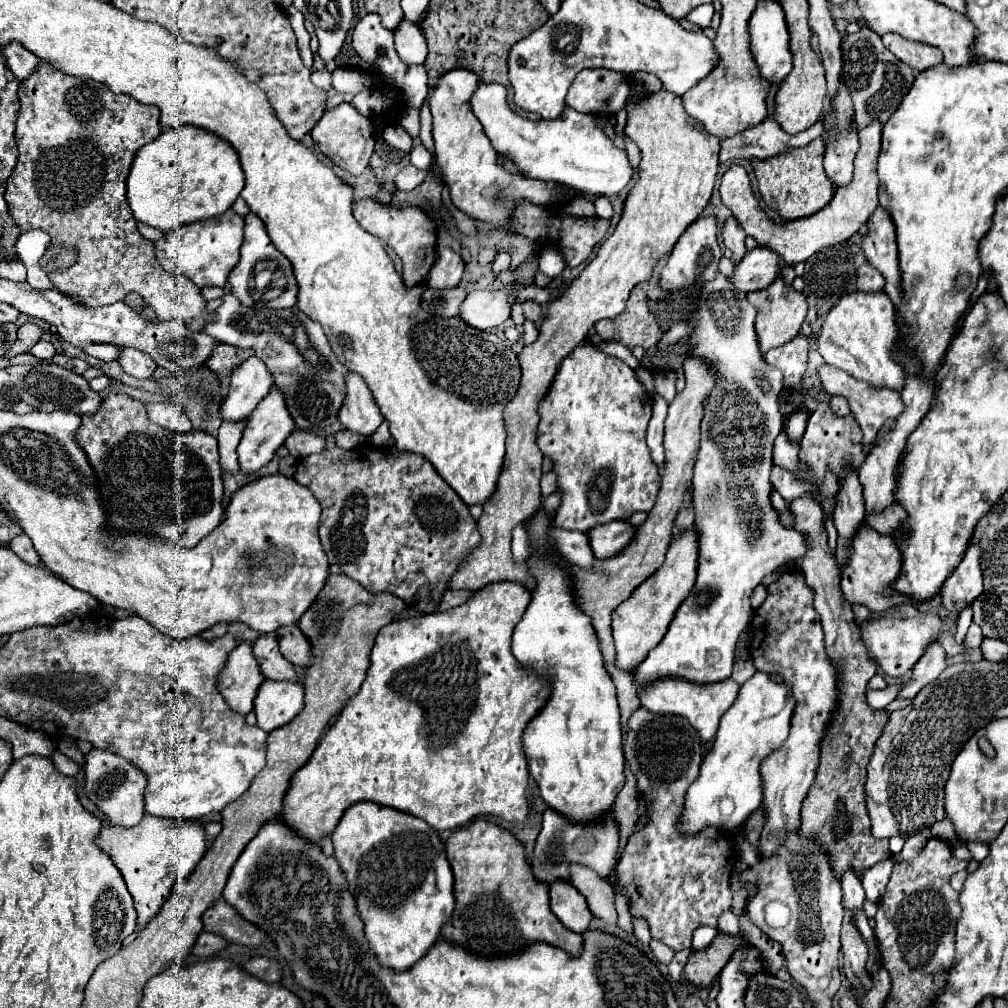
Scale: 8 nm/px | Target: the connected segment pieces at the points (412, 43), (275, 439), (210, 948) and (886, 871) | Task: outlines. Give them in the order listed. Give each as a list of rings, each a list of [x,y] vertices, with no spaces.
[[[403,19],[395,29],[395,43],[397,43],[397,53],[405,65],[421,65],[425,61],[427,39],[423,37],[421,29],[415,23]]]
[[[273,387],[273,391],[267,395],[267,399],[263,399],[255,407],[255,411],[251,413],[251,417],[247,421],[247,427],[243,431],[241,443],[237,447],[241,471],[243,473],[255,473],[261,467],[265,467],[273,459],[277,447],[281,447],[285,437],[293,431],[293,427],[295,427],[295,423],[291,423],[291,415],[289,415],[287,407],[283,405],[283,395],[279,395],[279,391]]]
[[[201,931],[197,941],[195,941],[195,955],[201,959],[213,957],[217,951],[221,951],[225,947],[227,941],[221,939],[221,935],[211,935],[207,931]]]
[[[885,859],[879,865],[873,865],[873,867],[869,867],[869,869],[863,871],[861,883],[863,883],[863,889],[865,889],[869,901],[877,903],[877,899],[883,897],[885,885],[887,885],[889,875],[891,875],[891,869],[893,869],[893,861]]]

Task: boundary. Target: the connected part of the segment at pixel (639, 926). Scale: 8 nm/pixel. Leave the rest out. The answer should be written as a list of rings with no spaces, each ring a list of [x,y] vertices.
[[[633,917],[633,933],[639,939],[639,943],[645,947],[651,939],[651,931],[649,931],[649,923],[643,917]]]

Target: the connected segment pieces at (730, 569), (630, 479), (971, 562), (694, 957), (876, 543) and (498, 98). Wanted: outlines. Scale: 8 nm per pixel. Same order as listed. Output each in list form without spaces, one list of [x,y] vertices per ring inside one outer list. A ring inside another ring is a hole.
[[[699,217],[681,235],[659,279],[659,285],[665,293],[693,293],[695,301],[689,301],[687,305],[691,313],[687,323],[693,327],[693,333],[689,333],[689,353],[691,357],[705,359],[707,365],[715,371],[717,381],[705,405],[705,415],[701,421],[701,449],[693,477],[693,523],[699,547],[697,581],[689,597],[675,611],[675,617],[669,623],[669,629],[661,643],[653,651],[649,651],[647,659],[635,669],[633,677],[637,685],[667,675],[675,675],[693,683],[717,683],[731,677],[737,637],[751,623],[753,615],[753,609],[749,605],[751,591],[761,583],[765,575],[807,553],[805,537],[795,529],[785,527],[779,519],[779,513],[771,505],[773,441],[783,427],[783,419],[779,415],[777,405],[779,393],[783,389],[783,375],[779,369],[767,365],[765,357],[761,355],[755,333],[757,309],[745,299],[743,291],[731,287],[727,277],[719,273],[719,259],[721,249],[717,243],[715,217]]]
[[[591,343],[575,347],[573,353],[563,359],[543,405],[539,405],[541,423],[537,441],[543,455],[553,461],[557,491],[561,493],[561,505],[553,519],[555,527],[587,533],[599,523],[627,519],[635,511],[651,511],[661,485],[659,469],[651,461],[649,447],[645,443],[645,431],[651,419],[651,401],[653,397],[645,391],[631,367]]]
[[[971,543],[963,561],[943,583],[941,599],[943,599],[943,609],[947,609],[949,615],[957,615],[983,593],[983,575],[979,559],[981,551],[975,543]]]
[[[717,933],[717,937],[711,941],[707,949],[691,951],[689,961],[685,965],[685,973],[683,973],[685,979],[703,987],[711,985],[741,943],[743,939],[739,935]]]
[[[861,523],[855,537],[849,543],[849,561],[841,569],[841,591],[849,603],[861,603],[869,611],[885,611],[895,603],[907,603],[907,597],[897,595],[889,585],[901,571],[901,551],[889,535],[879,535],[867,523]]]
[[[497,83],[479,85],[473,95],[471,107],[495,151],[503,159],[517,165],[523,175],[531,179],[555,181],[589,195],[609,197],[619,193],[635,173],[627,159],[627,151],[611,141],[603,127],[597,125],[597,117],[591,113],[581,113],[573,107],[565,107],[557,119],[531,121],[517,115],[509,107],[507,89]]]

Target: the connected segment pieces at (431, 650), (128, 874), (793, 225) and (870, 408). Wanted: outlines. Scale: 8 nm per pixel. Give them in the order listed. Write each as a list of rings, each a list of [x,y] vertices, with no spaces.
[[[499,581],[491,583],[487,587],[481,587],[471,595],[469,601],[465,601],[459,607],[453,607],[451,611],[443,613],[427,613],[415,619],[401,619],[385,625],[375,641],[375,647],[371,651],[371,667],[367,671],[367,677],[359,689],[357,695],[353,695],[343,711],[339,713],[335,725],[325,733],[319,747],[311,755],[311,759],[295,773],[295,779],[291,781],[291,787],[283,801],[281,817],[287,825],[293,827],[295,833],[307,835],[313,843],[319,843],[325,835],[331,835],[331,831],[337,827],[341,815],[345,809],[361,799],[373,801],[379,805],[387,805],[405,813],[411,813],[423,821],[427,821],[433,829],[445,831],[445,829],[457,829],[467,823],[471,823],[475,817],[493,815],[505,821],[523,821],[527,817],[525,813],[525,787],[529,781],[529,769],[527,769],[527,757],[523,751],[523,731],[529,725],[529,721],[539,713],[541,707],[545,707],[547,699],[551,697],[551,683],[543,675],[537,675],[535,671],[527,671],[511,653],[511,635],[515,625],[521,621],[527,605],[531,601],[531,591],[515,581]]]
[[[145,815],[139,825],[127,831],[101,831],[95,843],[111,857],[115,867],[121,871],[129,893],[133,895],[137,909],[137,929],[143,929],[147,919],[151,919],[167,895],[171,893],[175,881],[185,879],[199,859],[205,855],[205,831],[197,821],[177,821],[177,819],[155,819]]]
[[[869,123],[865,129],[859,131],[861,147],[855,157],[855,173],[849,185],[835,189],[835,195],[827,207],[817,211],[811,217],[805,217],[793,221],[773,223],[765,211],[759,207],[759,201],[753,195],[751,181],[747,177],[747,171],[741,165],[733,165],[727,169],[727,173],[721,179],[719,195],[721,201],[733,211],[739,225],[745,229],[747,235],[751,235],[761,247],[781,247],[781,259],[787,265],[797,265],[801,261],[807,261],[813,253],[829,249],[837,243],[847,241],[851,235],[855,235],[861,225],[871,217],[879,203],[879,179],[877,179],[877,157],[881,151],[881,123]]]
[[[821,365],[819,371],[819,381],[821,381],[821,389],[829,395],[829,397],[845,397],[851,409],[851,415],[855,417],[855,421],[859,423],[861,431],[863,431],[863,445],[871,445],[875,441],[877,429],[881,429],[887,421],[893,421],[899,411],[903,411],[903,401],[901,401],[901,393],[897,389],[889,389],[889,387],[873,387],[867,381],[855,379],[853,375],[839,371],[837,367],[831,365]]]

